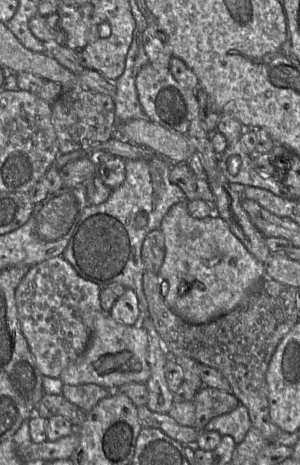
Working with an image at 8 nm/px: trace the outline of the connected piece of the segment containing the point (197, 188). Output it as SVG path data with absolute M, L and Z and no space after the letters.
M187 163L172 164L170 181L182 189L188 201L201 199L214 207L215 196L208 182L198 178Z

